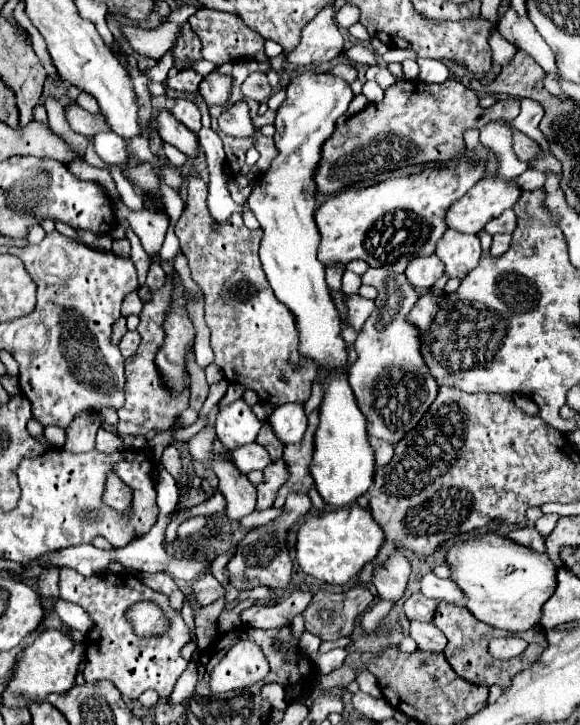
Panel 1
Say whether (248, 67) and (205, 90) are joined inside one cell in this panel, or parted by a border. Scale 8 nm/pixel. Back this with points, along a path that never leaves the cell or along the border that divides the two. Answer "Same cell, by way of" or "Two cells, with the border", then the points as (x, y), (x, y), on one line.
Two cells, with the border (215, 70), (218, 71), (218, 73), (229, 75), (232, 78), (233, 91)

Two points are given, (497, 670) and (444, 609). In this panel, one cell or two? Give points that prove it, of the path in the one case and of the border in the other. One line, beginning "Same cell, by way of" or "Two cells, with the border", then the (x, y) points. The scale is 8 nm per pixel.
Same cell, by way of (482, 672), (466, 631)

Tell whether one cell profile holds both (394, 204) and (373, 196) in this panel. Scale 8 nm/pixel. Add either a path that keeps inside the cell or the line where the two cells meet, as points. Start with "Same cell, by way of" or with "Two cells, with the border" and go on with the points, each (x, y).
Same cell, by way of (384, 199)

